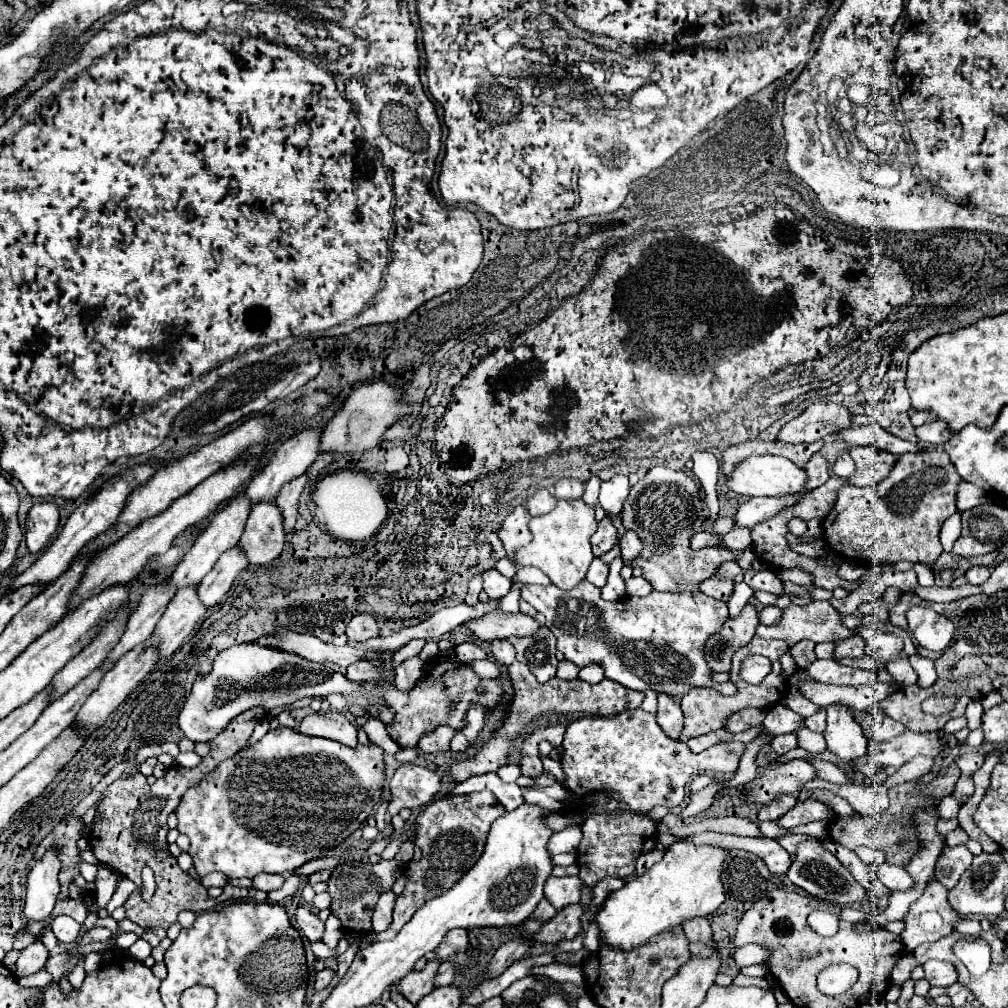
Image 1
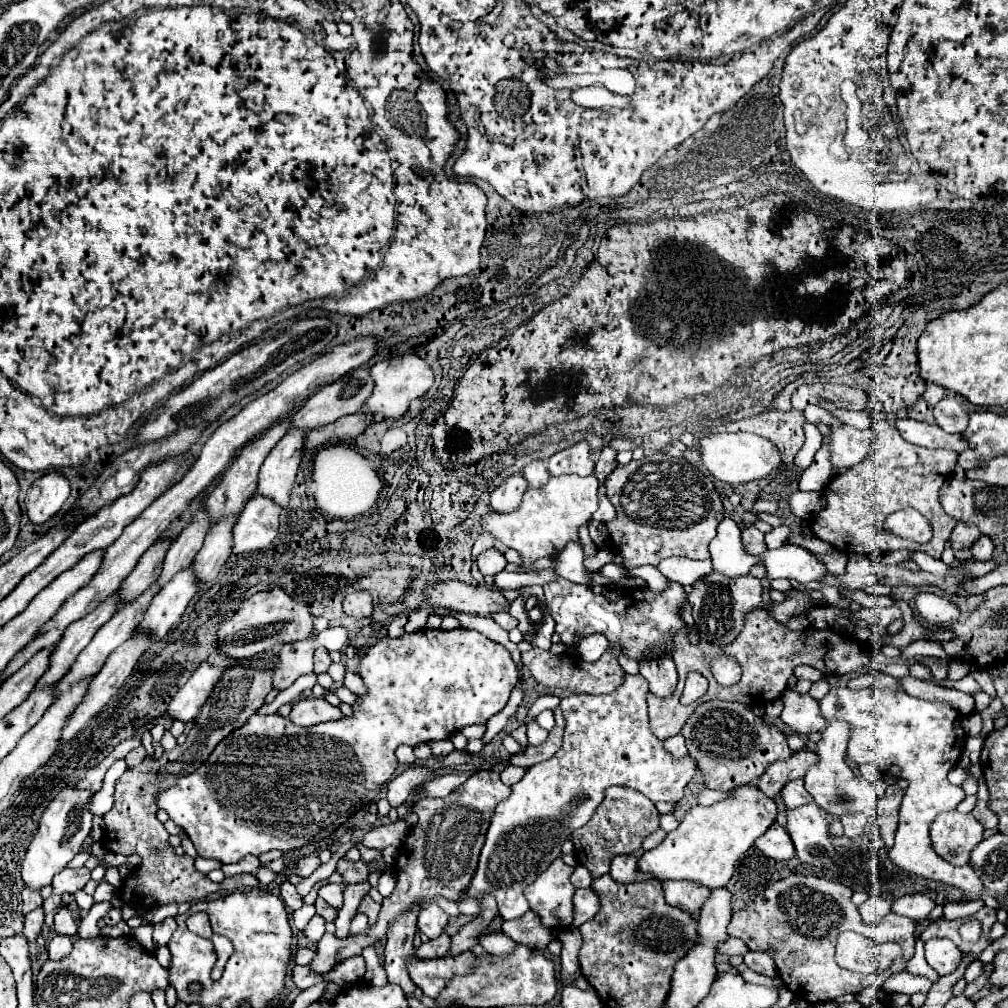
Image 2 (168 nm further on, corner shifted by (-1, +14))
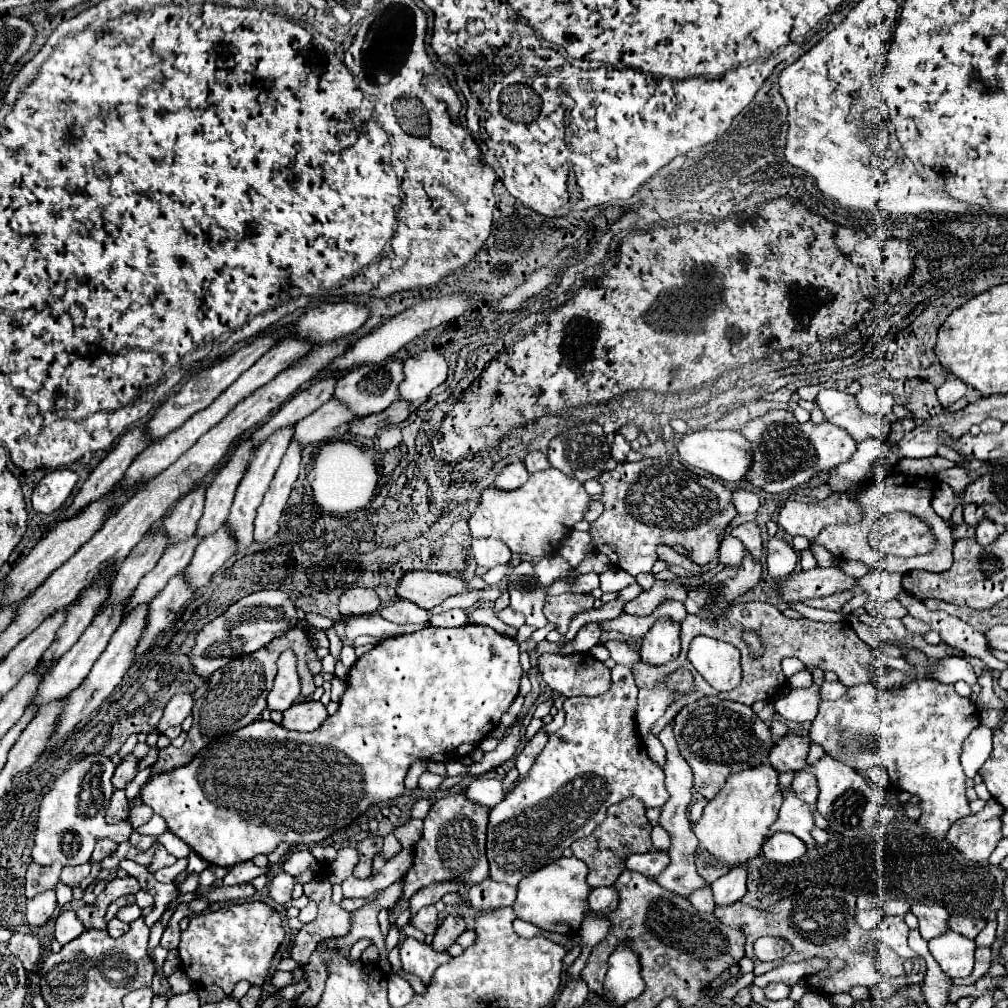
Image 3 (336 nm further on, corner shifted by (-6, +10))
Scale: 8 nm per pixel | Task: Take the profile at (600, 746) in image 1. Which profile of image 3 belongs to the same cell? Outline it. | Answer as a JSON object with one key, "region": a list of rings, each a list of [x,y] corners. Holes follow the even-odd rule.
{"region":[[[616,665],[608,693],[564,701],[564,727],[550,735],[526,779],[492,807],[486,843],[490,879],[518,887],[522,877],[560,859],[566,847],[590,835],[606,817],[606,809],[628,795],[642,799],[646,807],[662,807],[668,801],[664,771],[650,759],[636,729],[636,695],[632,671]]]}

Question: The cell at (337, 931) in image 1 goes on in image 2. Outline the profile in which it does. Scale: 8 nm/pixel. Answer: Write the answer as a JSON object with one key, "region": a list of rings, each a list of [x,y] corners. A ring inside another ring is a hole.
{"region":[[[329,883],[329,885],[321,887],[319,889],[319,897],[325,899],[335,909],[341,909],[341,905],[343,905],[343,889],[337,883]]]}

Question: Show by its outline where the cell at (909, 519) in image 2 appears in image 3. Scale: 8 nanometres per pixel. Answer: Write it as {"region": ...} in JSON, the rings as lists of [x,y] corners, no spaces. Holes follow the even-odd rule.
{"region":[[[904,511],[884,515],[870,533],[870,545],[882,553],[916,557],[936,547],[936,537],[920,517]]]}

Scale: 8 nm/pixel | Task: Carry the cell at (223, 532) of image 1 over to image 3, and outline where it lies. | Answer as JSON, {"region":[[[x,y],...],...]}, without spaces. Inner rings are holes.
{"region":[[[324,377],[324,379],[318,379],[318,383],[310,385],[308,389],[300,391],[298,395],[294,395],[290,399],[290,403],[284,403],[280,407],[280,411],[270,417],[260,429],[254,431],[252,435],[252,443],[254,443],[254,451],[278,429],[284,429],[284,427],[292,427],[296,425],[298,421],[302,421],[304,417],[308,417],[310,413],[314,413],[316,409],[320,409],[326,401],[332,399],[332,393],[334,393],[334,385],[336,385],[336,377]]]}

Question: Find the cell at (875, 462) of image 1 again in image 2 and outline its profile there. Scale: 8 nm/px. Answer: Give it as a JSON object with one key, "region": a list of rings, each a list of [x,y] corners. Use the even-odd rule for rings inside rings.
{"region":[[[839,425],[829,429],[829,449],[831,465],[839,469],[849,469],[869,455],[871,433],[849,425]]]}

